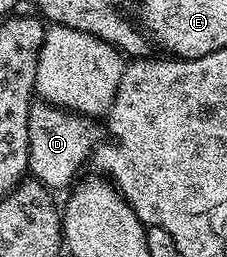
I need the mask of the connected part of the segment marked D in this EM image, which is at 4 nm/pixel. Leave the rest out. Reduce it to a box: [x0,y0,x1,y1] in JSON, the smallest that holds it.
[28,103,105,192]

